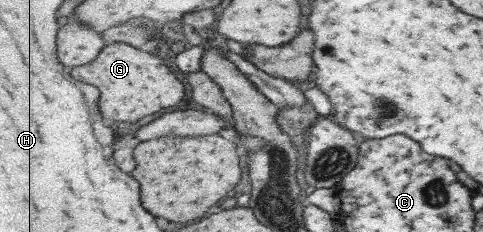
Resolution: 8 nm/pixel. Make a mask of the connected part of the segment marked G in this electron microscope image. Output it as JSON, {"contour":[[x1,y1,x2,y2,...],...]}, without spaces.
{"contour":[[126,43,107,45,95,62,72,68,71,74,81,82,99,86,103,116,121,122,139,122,163,108,177,106,185,96,183,82,169,70,169,66,165,66,161,57]]}

